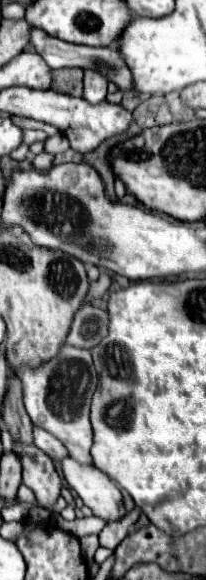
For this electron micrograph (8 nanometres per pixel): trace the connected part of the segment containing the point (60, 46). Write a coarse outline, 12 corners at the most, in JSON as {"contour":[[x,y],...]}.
{"contour":[[41,29],[31,45],[51,69],[101,69],[119,91],[133,91],[117,49],[65,43]]}

